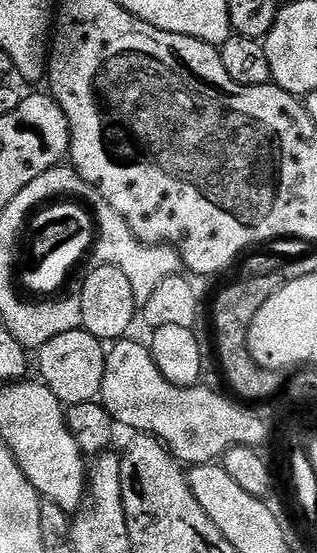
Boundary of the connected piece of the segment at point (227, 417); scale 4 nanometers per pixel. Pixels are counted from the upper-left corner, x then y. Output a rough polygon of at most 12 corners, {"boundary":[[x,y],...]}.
{"boundary":[[132,337],[99,398],[184,465],[244,447],[247,406],[179,388]]}

